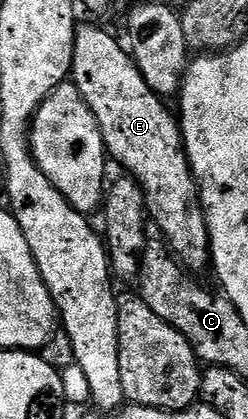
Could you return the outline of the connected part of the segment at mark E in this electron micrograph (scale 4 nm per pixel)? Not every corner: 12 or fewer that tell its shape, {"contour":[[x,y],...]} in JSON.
{"contour":[[102,28],[72,82],[191,273],[211,263],[177,115]]}

